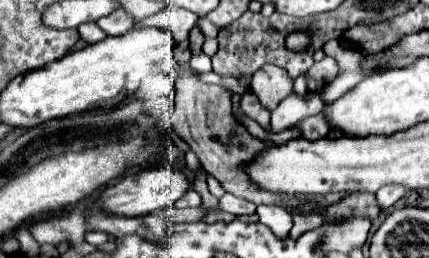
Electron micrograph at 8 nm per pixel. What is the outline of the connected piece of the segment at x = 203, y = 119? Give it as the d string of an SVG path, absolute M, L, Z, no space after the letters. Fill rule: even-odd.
M180 69L178 71L178 79L176 79L176 107L168 119L168 125L176 129L176 133L190 145L190 149L198 155L200 165L214 175L222 187L236 195L236 197L244 197L256 205L264 203L264 205L280 205L284 209L288 209L292 213L292 229L290 235L302 235L308 229L316 229L316 225L320 225L320 221L324 221L324 209L338 203L346 193L330 193L326 197L308 197L308 195L294 195L288 197L284 193L272 193L266 191L262 187L258 187L256 183L250 181L250 177L244 173L244 165L252 163L254 157L258 157L266 147L272 147L272 141L264 141L258 139L254 135L250 135L244 129L236 129L234 125L234 115L232 115L232 93L220 85L206 85L202 83L194 71L186 71ZM236 129L238 135L234 139L228 137L228 131ZM306 203L314 203L314 207L310 209L310 213L302 213L300 207Z

